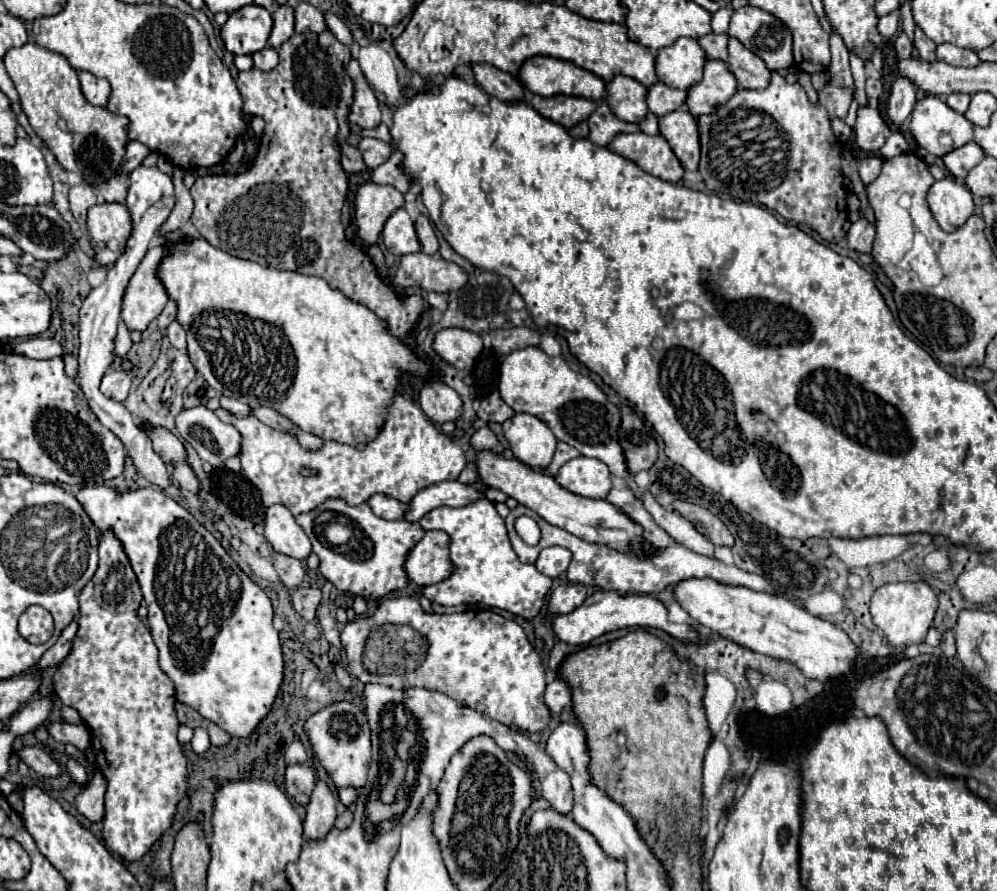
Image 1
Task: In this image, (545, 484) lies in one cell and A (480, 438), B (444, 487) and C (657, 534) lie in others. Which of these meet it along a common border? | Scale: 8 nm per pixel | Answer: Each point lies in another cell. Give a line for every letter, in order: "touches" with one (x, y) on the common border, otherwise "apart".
A: touches (488, 450)
B: touches (481, 483)
C: touches (576, 535)

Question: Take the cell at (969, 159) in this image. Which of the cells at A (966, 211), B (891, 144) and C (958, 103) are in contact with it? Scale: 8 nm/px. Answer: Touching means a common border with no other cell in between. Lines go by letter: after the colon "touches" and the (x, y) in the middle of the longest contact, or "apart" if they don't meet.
A: touches (954, 177)
B: apart
C: apart

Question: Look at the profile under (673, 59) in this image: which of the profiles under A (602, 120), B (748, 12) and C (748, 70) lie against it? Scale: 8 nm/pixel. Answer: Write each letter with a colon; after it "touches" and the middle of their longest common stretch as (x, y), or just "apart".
A: apart
B: apart
C: apart

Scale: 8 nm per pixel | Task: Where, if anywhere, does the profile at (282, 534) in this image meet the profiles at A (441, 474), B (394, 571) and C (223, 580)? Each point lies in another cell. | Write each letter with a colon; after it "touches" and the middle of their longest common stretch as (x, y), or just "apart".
A: touches (284, 506)
B: touches (304, 532)
C: apart

